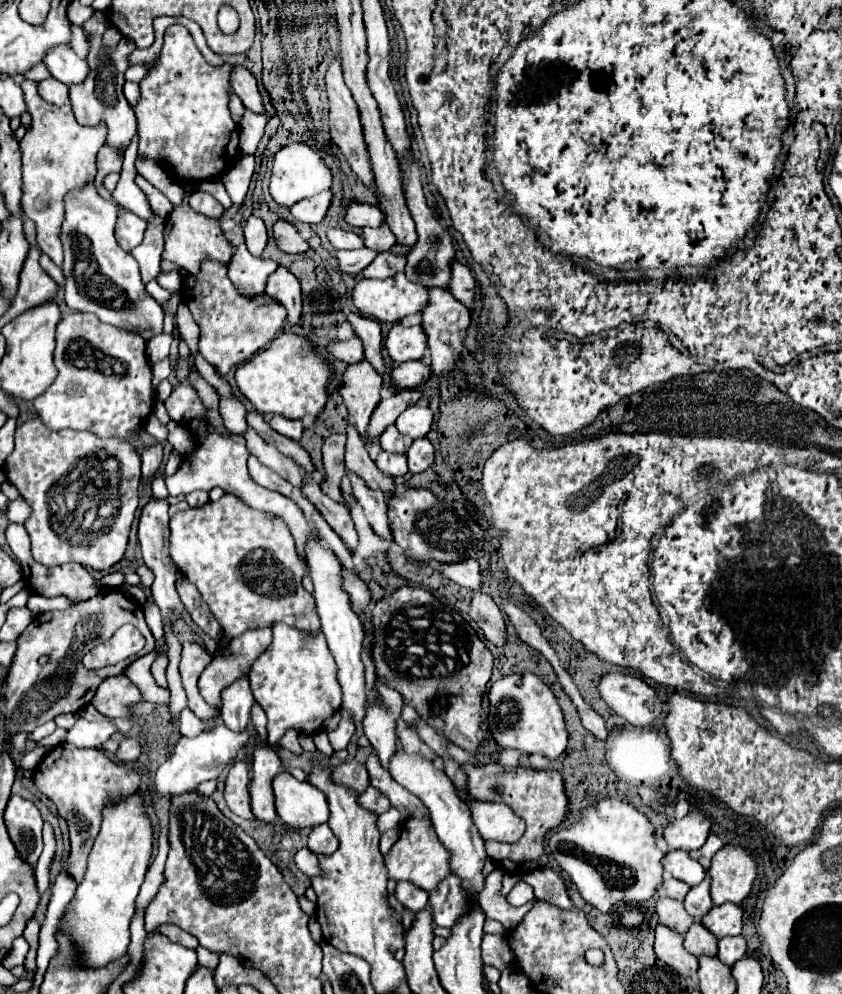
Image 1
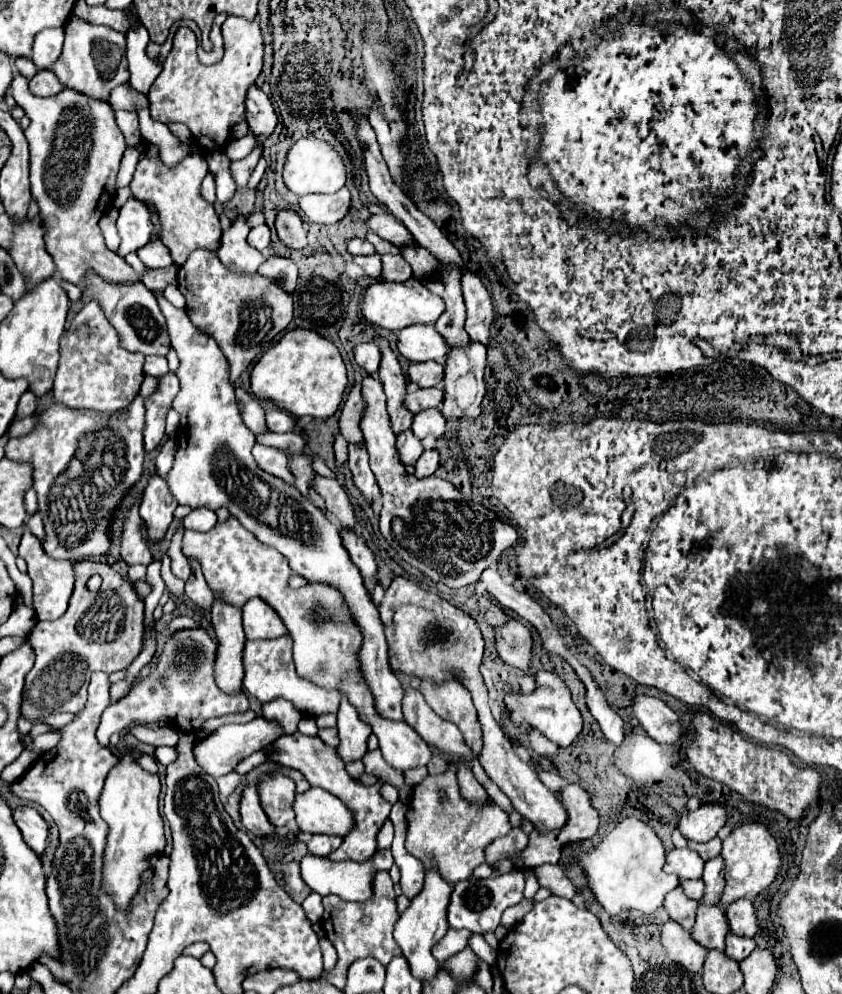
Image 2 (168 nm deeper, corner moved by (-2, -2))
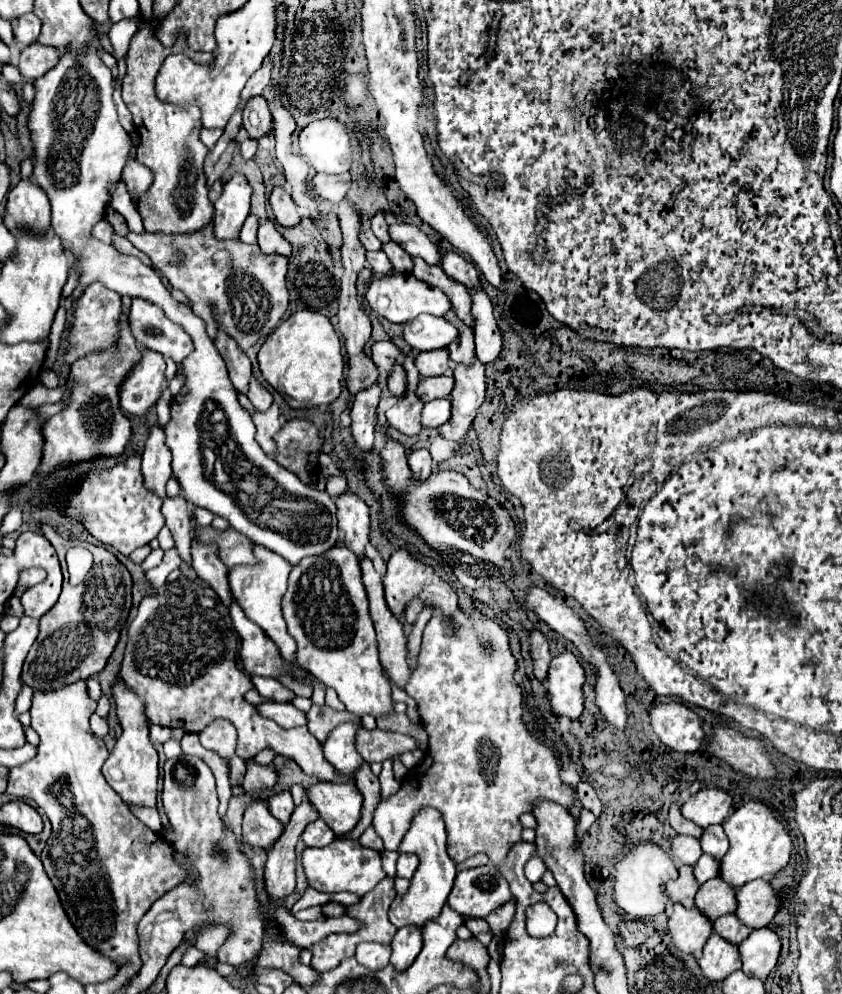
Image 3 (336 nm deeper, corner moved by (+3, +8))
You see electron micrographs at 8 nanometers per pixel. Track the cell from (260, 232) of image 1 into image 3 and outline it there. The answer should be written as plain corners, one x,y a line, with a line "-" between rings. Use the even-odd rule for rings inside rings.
249,214
247,220
245,220
245,224
243,224
243,228
241,228
241,234
239,234
241,242
245,242
245,244
257,244
257,228
259,228
257,216

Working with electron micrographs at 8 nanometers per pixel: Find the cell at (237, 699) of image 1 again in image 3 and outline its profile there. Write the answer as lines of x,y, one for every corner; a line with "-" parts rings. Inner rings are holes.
193,534
191,554
193,554
193,568
197,576
205,580
215,590
221,604
229,608
231,606
231,586
227,580
227,566
221,564
221,560
217,560
217,548
199,544

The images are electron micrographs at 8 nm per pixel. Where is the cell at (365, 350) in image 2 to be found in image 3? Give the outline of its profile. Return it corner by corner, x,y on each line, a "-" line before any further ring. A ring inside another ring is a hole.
385,340
385,342
375,342
373,346
371,346
371,358
373,358
373,362
375,362
375,366
377,368
381,368
381,370
391,370
393,368
393,364
395,364
395,360
399,358
399,350
397,350
397,346
393,344
393,342
389,342
389,340

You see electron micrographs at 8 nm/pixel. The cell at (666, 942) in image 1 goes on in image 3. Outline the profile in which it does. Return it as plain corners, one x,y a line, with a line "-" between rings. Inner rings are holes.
673,904
667,928
677,950
685,954
697,954
705,946
713,924
697,908
687,910
681,904

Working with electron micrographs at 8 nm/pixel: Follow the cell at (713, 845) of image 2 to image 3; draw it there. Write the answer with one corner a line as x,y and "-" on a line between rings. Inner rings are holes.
671,804
669,822
671,822
671,826
673,826
673,830
675,830
677,834
689,834
689,836
693,836
693,838
701,838
701,834
703,834
703,828
699,828
697,824
687,822
687,820
681,816
679,804

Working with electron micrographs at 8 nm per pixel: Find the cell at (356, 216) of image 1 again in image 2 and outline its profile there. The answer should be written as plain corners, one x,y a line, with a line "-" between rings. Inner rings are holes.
374,214
374,216
370,216
370,220
366,224
368,224
368,228
374,234
378,234
380,238
392,242
398,248
404,248
404,246
412,246
414,244
412,234
392,214
378,214
378,216

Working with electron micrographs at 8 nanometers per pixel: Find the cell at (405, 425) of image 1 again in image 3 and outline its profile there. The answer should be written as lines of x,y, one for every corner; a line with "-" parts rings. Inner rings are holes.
449,398
431,400
421,410
421,424
425,428
439,428
441,424
445,424
449,420
449,416
451,416
451,400

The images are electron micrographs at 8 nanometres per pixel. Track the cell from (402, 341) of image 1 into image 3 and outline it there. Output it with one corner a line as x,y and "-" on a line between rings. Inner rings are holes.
431,314
417,316
403,326
403,340
417,352
445,348
451,340
457,338
457,328
447,320
441,320

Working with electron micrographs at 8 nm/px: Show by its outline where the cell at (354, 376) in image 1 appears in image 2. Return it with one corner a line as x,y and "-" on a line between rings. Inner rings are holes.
366,376
362,380
362,392
368,406
360,426
370,454
370,468
382,492
380,532
386,542
404,562
412,564
434,582
442,582
450,588
464,588
478,582
482,570
496,564
502,552
516,544
516,530
502,522
490,508
462,498
460,490
448,480
436,476
418,480
408,474
396,450
396,434
390,428
386,394
380,380

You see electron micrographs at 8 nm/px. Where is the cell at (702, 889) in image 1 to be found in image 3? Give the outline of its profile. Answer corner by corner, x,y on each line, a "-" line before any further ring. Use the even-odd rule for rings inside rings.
721,826
705,828
703,836
701,836
701,848
705,854
709,854
717,862
721,862
721,858
727,854
727,848
729,848
729,842
727,842
723,828

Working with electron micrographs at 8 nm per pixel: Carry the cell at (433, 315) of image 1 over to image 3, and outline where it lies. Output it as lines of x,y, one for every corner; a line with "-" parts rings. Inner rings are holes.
475,358
471,364
455,364
455,388
451,392
451,418
439,426
443,438
461,442
467,434
477,408
485,400
485,364

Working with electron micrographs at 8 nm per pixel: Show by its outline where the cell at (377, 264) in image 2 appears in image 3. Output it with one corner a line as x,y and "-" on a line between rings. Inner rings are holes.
381,250
379,252
365,252
365,256
367,256
367,262
371,264
375,274
387,274
387,272
393,270
385,252
381,252

